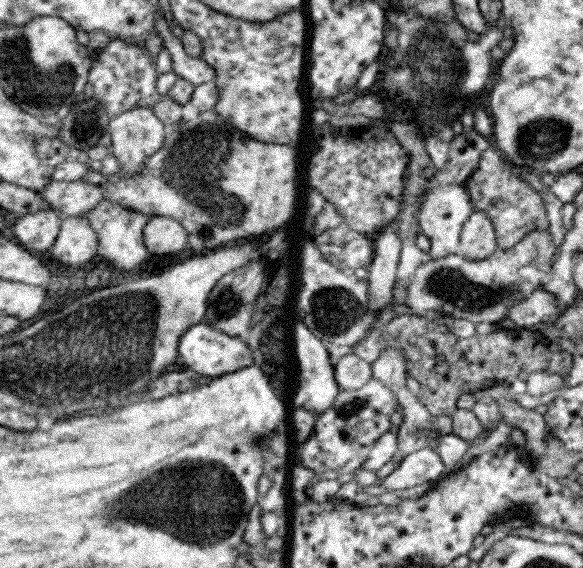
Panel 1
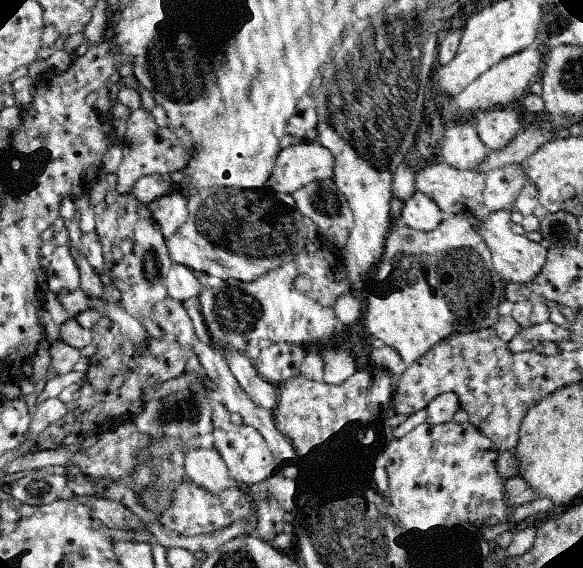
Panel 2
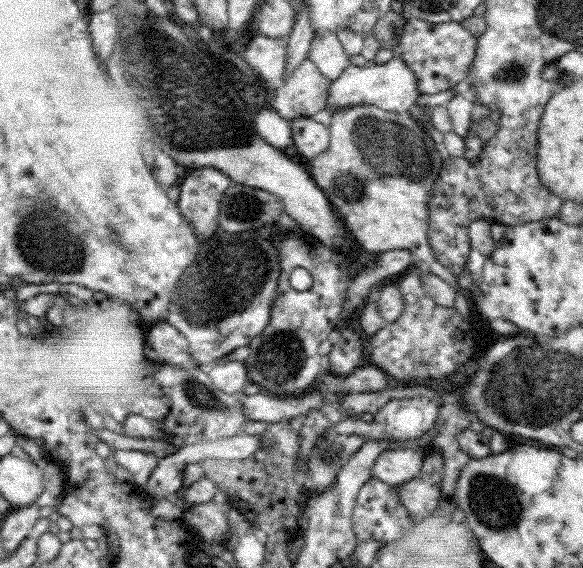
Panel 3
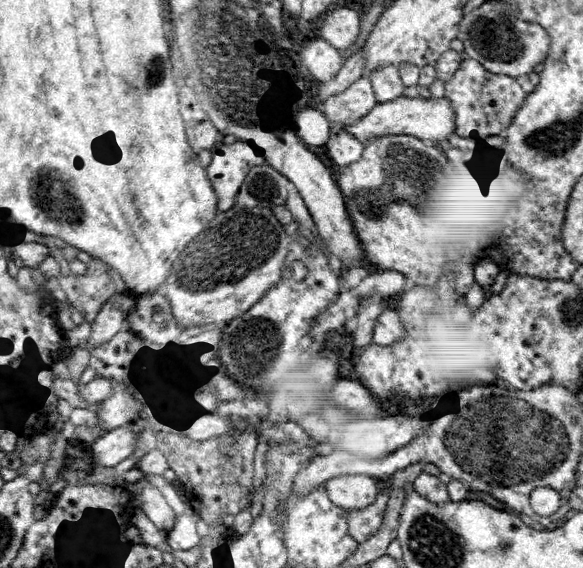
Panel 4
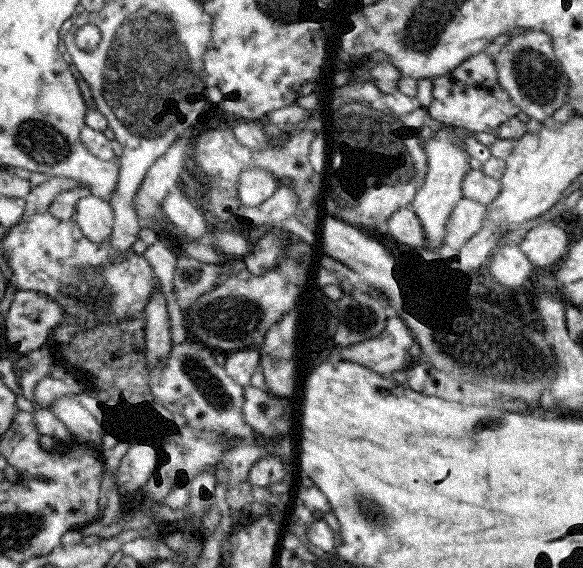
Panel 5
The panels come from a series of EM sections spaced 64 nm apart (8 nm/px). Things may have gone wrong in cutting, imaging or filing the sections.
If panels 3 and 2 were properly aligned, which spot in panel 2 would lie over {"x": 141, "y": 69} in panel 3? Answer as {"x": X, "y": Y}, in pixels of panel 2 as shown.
{"x": 374, "y": 55}

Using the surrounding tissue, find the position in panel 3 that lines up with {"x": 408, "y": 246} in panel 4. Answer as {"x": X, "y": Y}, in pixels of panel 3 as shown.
{"x": 401, "y": 222}

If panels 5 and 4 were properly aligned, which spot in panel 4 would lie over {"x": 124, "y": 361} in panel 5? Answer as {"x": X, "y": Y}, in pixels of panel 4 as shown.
{"x": 212, "y": 460}

